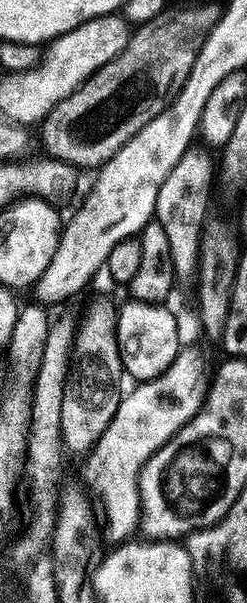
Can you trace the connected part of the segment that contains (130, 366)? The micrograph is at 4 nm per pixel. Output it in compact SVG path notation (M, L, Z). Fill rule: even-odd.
M131 299L118 309L118 349L122 355L122 366L131 381L141 382L162 376L177 358L178 320L169 312L169 307L160 304L145 304Z

